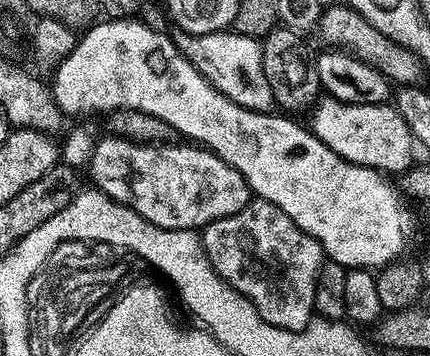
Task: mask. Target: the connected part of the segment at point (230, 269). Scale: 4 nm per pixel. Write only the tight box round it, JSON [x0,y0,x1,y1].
[202,199,326,333]

